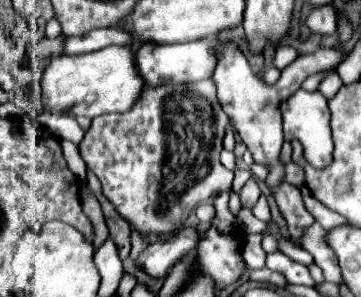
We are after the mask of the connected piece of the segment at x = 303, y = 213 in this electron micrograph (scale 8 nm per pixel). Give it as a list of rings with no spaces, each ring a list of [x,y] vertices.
[[[281,182],[281,184],[277,184],[275,188],[271,188],[271,192],[273,192],[273,198],[275,198],[275,202],[277,202],[281,214],[285,216],[285,220],[287,220],[287,224],[289,224],[291,240],[297,244],[301,232],[303,232],[307,226],[311,226],[315,220],[313,220],[313,216],[305,210],[303,200],[301,200],[301,192],[299,192],[295,186],[291,186],[291,184],[287,184],[287,182]]]

